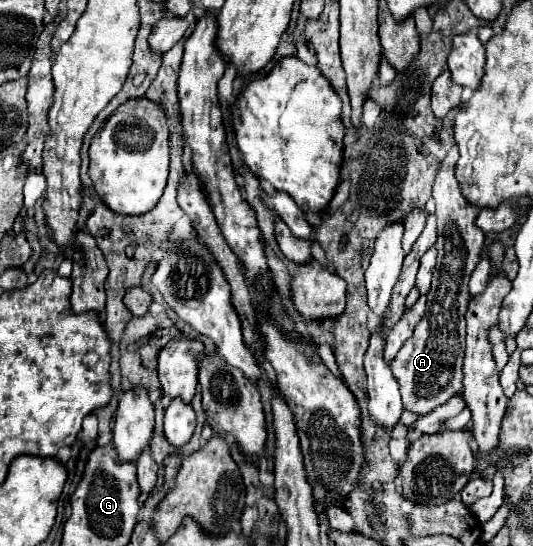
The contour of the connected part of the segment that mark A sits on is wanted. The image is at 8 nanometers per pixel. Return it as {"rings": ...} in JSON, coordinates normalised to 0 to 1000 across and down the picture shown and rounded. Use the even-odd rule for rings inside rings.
{"rings":[[[835,300],[824,304],[824,319],[816,322],[812,366],[820,374],[816,396],[820,396],[820,425],[824,429],[820,429],[816,454],[824,465],[820,465],[820,487],[812,495],[809,531],[801,535],[801,571],[797,571],[794,586],[782,593],[779,612],[756,630],[756,637],[749,641],[749,648],[734,663],[734,681],[741,685],[741,696],[749,700],[756,747],[767,755],[782,755],[790,762],[816,751],[820,744],[827,744],[831,736],[839,736],[842,729],[850,729],[854,722],[861,722],[869,714],[865,670],[869,670],[869,656],[872,656],[872,571],[876,571],[876,557],[884,549],[884,538],[876,531],[876,516],[880,516],[880,505],[884,505],[891,484],[902,476],[906,443],[910,443],[910,429],[891,414],[899,377],[884,377],[869,363],[850,308],[839,308]]]}

